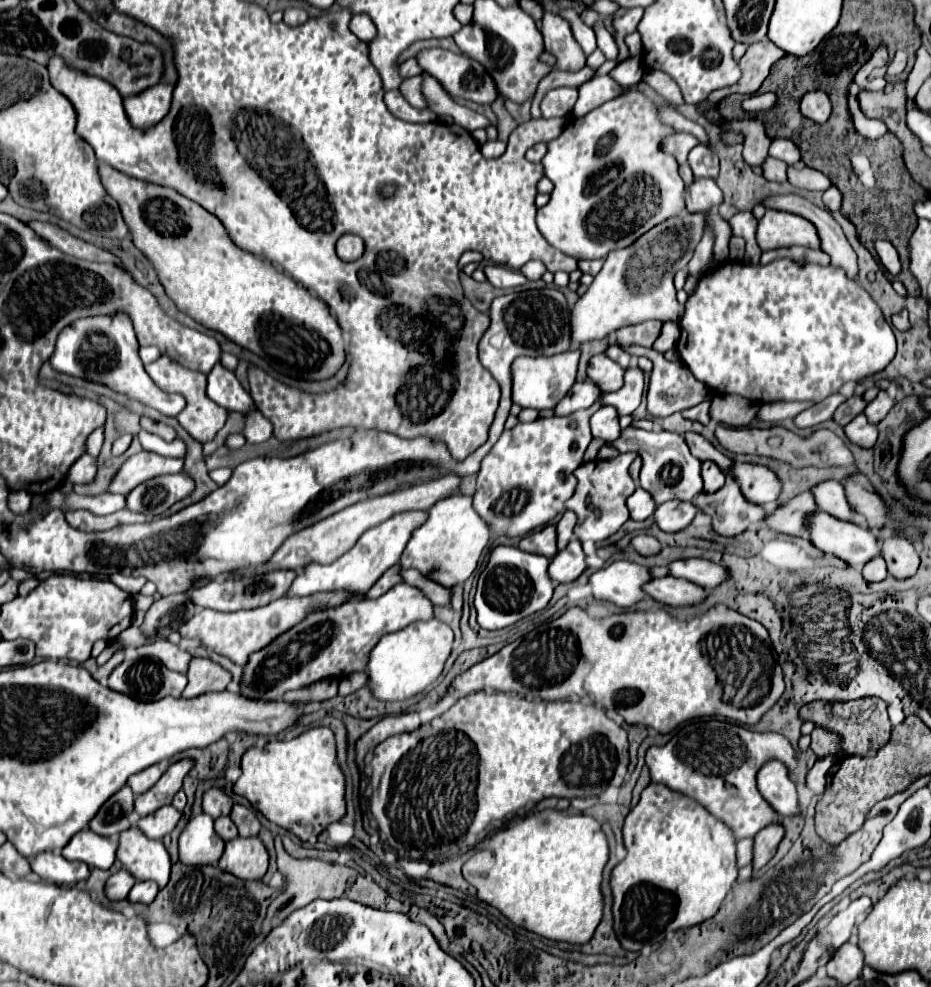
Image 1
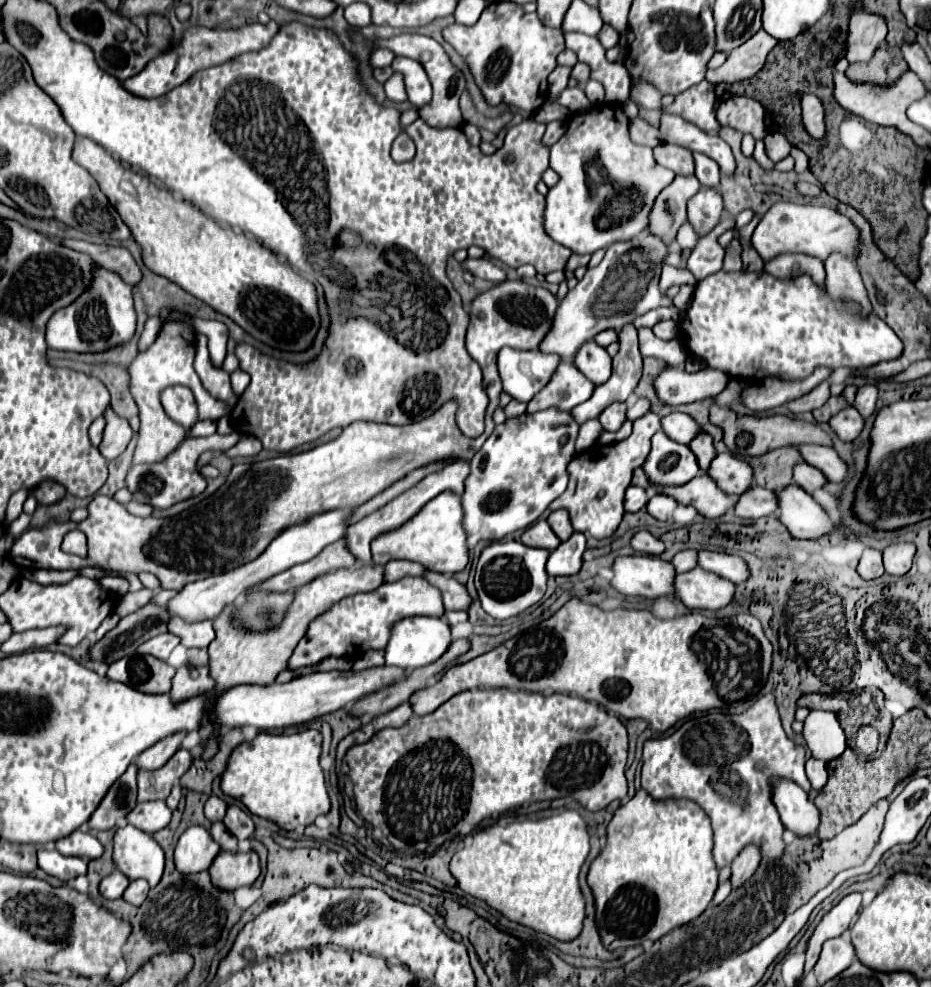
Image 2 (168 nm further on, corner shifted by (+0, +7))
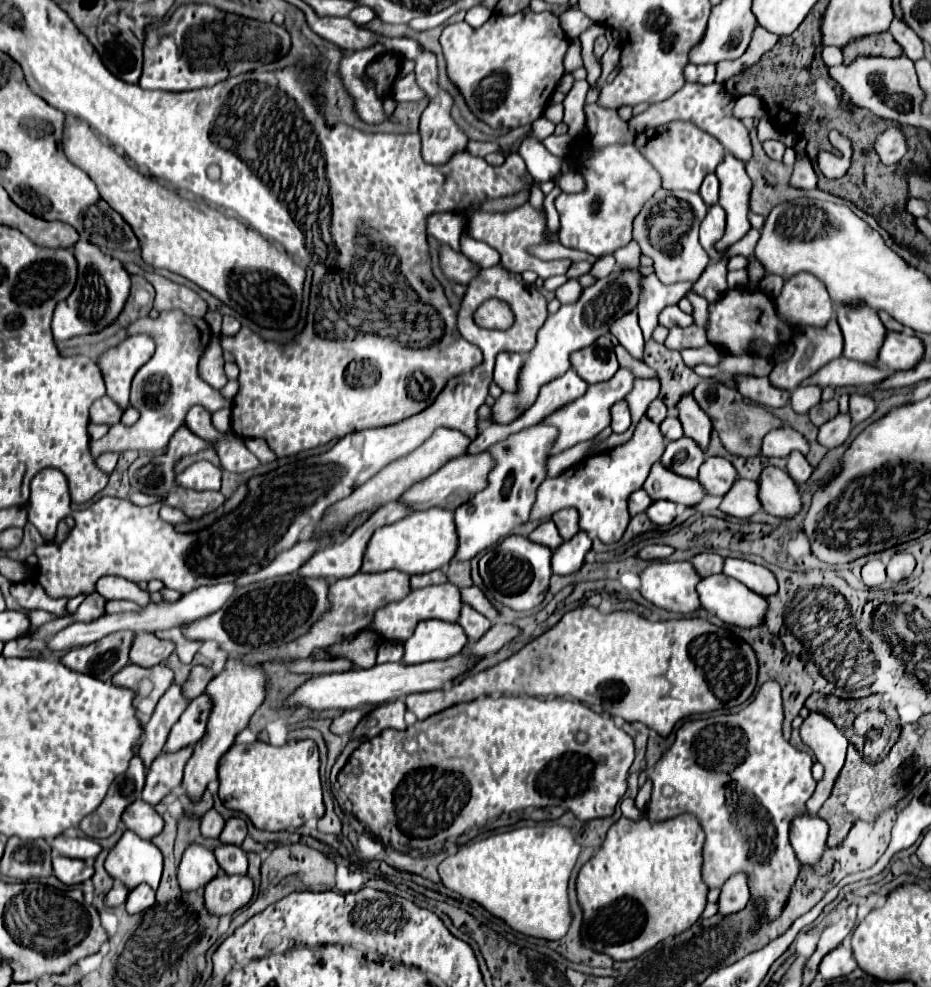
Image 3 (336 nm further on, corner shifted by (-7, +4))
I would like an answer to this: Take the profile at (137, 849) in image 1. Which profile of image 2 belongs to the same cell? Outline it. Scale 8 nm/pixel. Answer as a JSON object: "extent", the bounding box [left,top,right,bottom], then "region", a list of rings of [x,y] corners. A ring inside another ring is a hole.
{"extent":[114,827,164,887],"region":[[[120,827],[114,835],[114,865],[132,881],[146,879],[150,887],[156,887],[164,873],[164,851],[158,841],[132,827]]]}

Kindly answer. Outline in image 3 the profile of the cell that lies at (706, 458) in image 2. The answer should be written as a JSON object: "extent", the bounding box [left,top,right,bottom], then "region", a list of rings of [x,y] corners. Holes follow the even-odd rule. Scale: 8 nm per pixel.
{"extent":[677,394,711,450],"region":[[[685,394],[677,404],[677,418],[683,424],[685,436],[693,438],[703,450],[707,450],[709,436],[711,436],[711,422],[709,416],[699,408],[693,396]]]}

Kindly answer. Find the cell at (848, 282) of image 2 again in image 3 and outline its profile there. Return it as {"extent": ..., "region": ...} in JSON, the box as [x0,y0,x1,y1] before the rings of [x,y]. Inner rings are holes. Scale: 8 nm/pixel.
{"extent":[835,306,887,364],"region":[[[835,306],[835,316],[845,340],[843,356],[865,364],[875,364],[887,334],[887,328],[879,320],[877,312],[867,306]]]}

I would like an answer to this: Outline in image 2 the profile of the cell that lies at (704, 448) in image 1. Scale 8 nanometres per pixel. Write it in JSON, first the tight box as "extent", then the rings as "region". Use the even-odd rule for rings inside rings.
{"extent":[662,413,702,445],"region":[[[670,413],[662,419],[662,429],[670,439],[682,445],[690,445],[690,441],[702,433],[700,425],[686,413]]]}

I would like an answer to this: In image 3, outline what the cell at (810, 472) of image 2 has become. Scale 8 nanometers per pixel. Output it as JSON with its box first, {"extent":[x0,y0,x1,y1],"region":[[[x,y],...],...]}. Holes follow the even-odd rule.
{"extent":[787,452,813,484],"region":[[[791,452],[787,456],[787,472],[799,484],[799,482],[807,482],[809,480],[813,468],[811,468],[811,464],[805,460],[805,456],[801,452]]]}

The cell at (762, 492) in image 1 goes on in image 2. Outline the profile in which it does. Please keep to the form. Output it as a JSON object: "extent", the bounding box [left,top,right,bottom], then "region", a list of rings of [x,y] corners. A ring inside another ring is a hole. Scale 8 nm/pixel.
{"extent":[708,453,756,497],"region":[[[730,453],[716,455],[716,459],[712,461],[712,465],[708,469],[708,475],[716,481],[716,485],[720,485],[720,489],[724,489],[728,495],[736,495],[736,497],[740,497],[740,493],[744,493],[752,485],[756,485],[752,465]]]}

